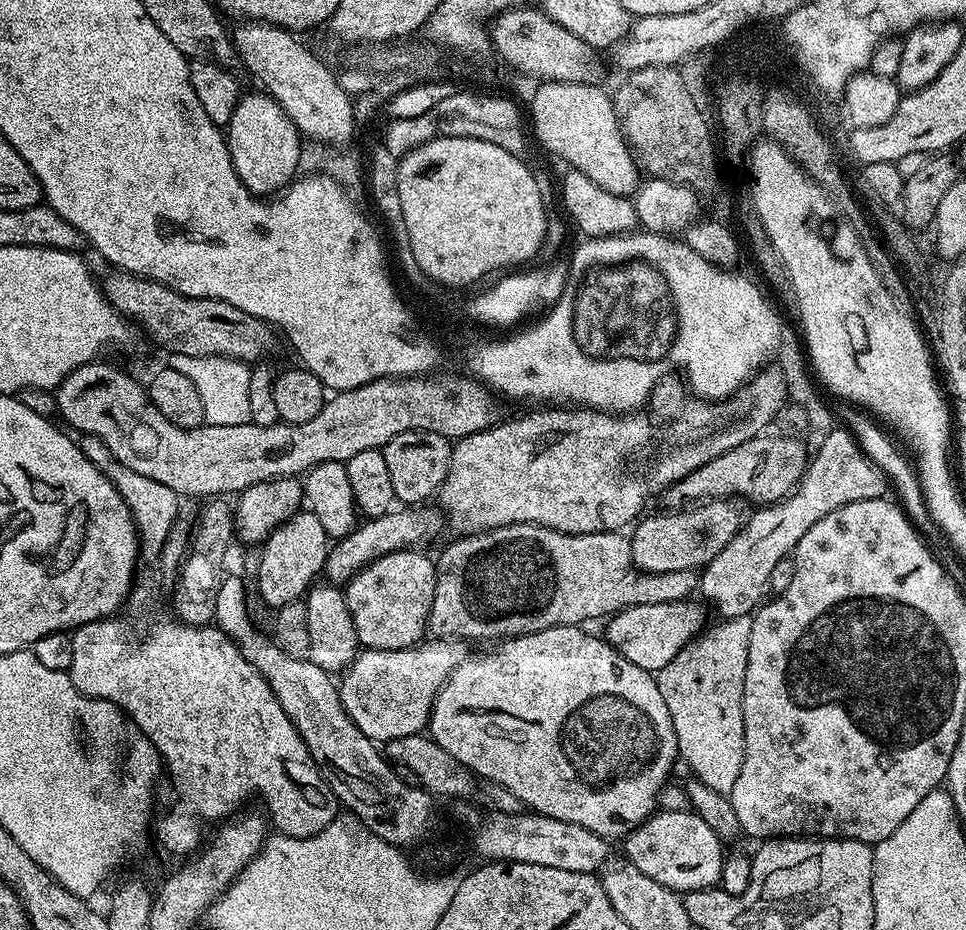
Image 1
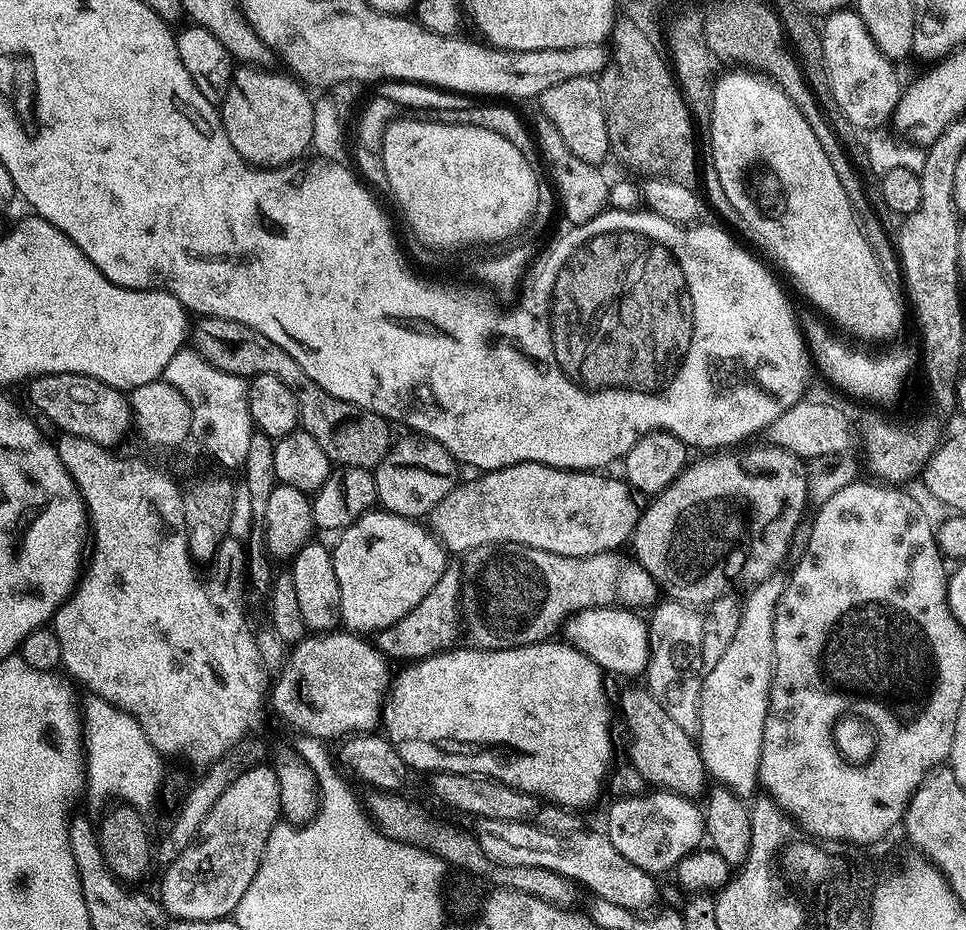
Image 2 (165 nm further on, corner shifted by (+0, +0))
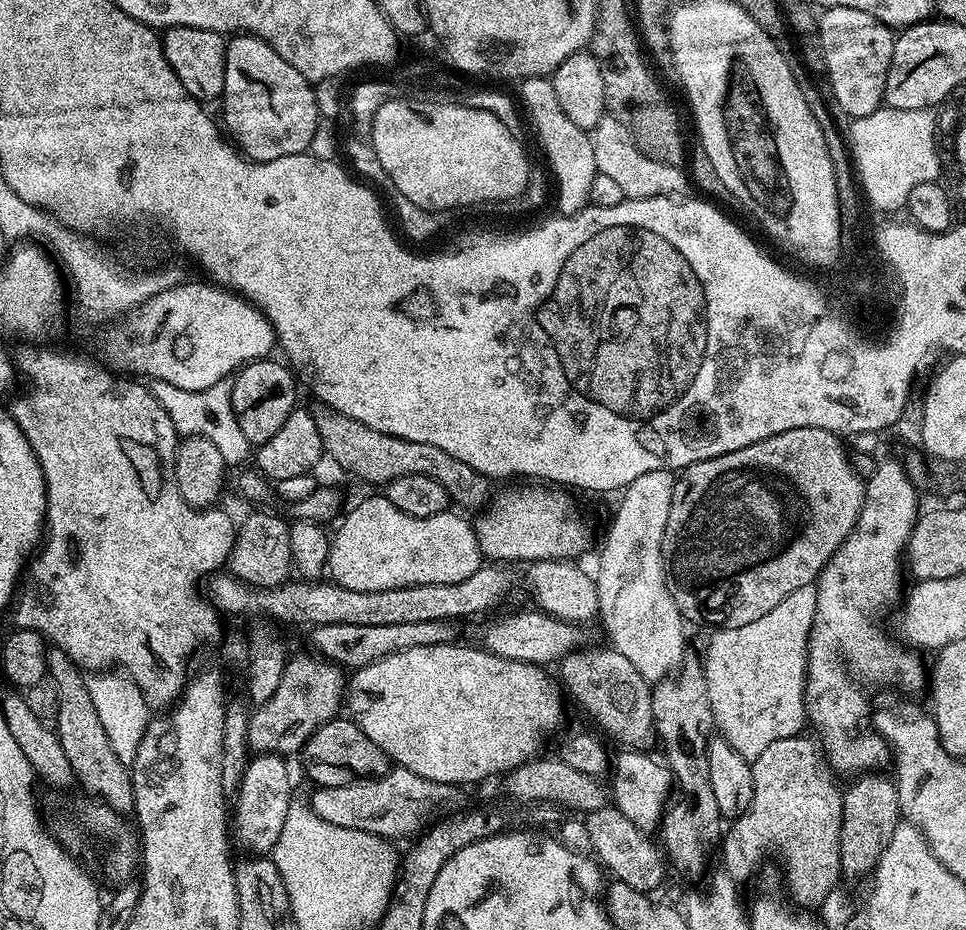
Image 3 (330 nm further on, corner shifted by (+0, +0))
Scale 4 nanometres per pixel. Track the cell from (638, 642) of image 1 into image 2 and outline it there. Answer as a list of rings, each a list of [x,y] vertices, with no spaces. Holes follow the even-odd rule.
[[[624,606],[587,608],[573,612],[564,622],[563,639],[569,647],[586,654],[586,658],[593,660],[605,673],[636,676],[640,672],[641,675],[648,666],[648,626],[632,612],[635,611]]]

